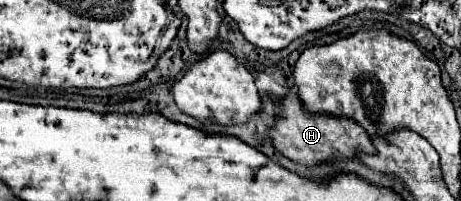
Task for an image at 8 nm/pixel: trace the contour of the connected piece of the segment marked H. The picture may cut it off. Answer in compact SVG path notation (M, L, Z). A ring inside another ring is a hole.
M287 93L283 99L279 99L277 105L279 115L275 115L275 123L269 129L269 137L273 139L273 147L293 161L313 165L331 157L351 157L357 149L365 153L375 153L375 147L371 145L367 131L349 117L311 113L305 109L297 93Z

